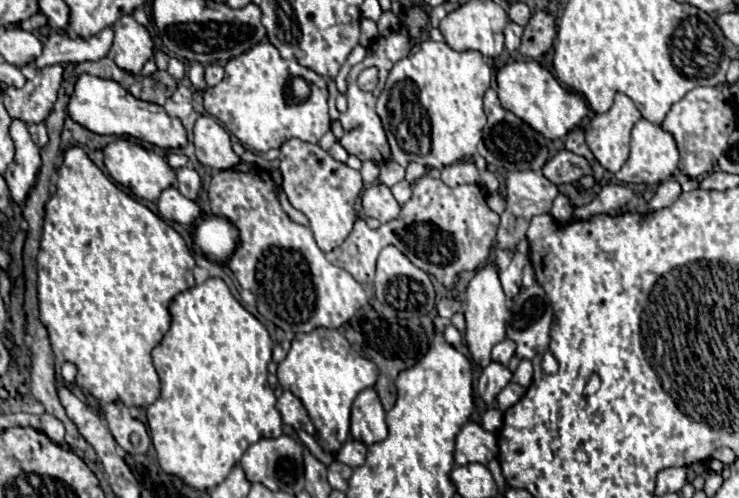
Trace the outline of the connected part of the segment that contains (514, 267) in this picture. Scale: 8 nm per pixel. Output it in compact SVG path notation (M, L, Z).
M516 252L512 258L512 264L504 272L500 272L500 282L502 282L502 288L508 298L514 298L520 292L522 268L526 262L528 262L526 256L522 252Z

